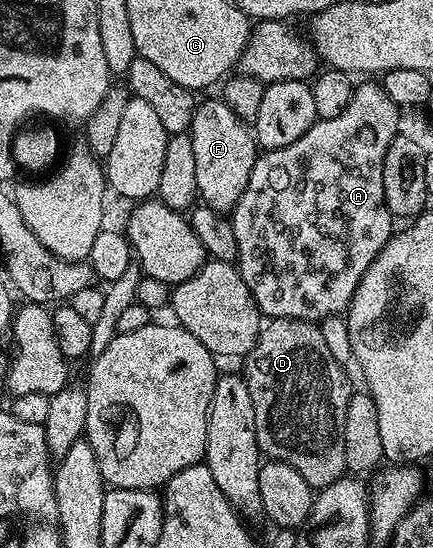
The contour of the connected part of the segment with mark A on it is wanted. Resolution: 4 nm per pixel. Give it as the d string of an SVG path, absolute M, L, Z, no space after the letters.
M364 81L357 86L350 97L350 105L338 113L338 117L329 119L317 119L315 125L294 145L286 145L286 149L274 149L257 154L256 164L250 173L250 181L246 181L246 189L238 201L238 205L230 212L232 228L234 229L234 241L236 242L236 266L240 269L242 281L246 281L246 289L254 297L261 316L268 319L306 319L309 321L321 321L328 315L343 316L352 303L354 293L370 265L382 253L382 249L394 234L394 217L388 212L388 206L382 193L382 165L386 161L386 149L390 149L390 141L394 141L400 127L401 108L397 107L390 97L386 97L386 89L379 82Z

